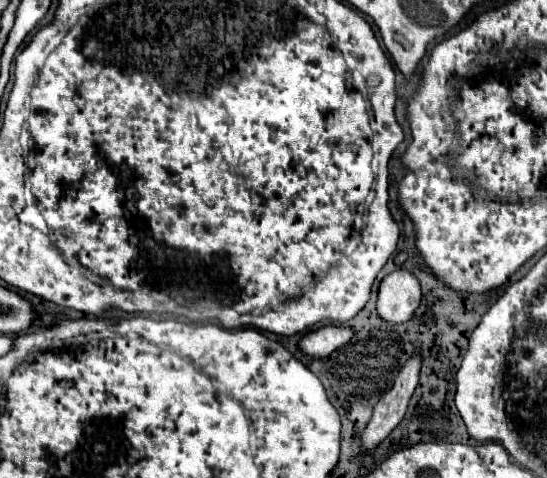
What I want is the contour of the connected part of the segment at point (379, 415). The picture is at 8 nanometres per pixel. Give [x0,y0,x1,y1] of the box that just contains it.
[362,350,420,450]

